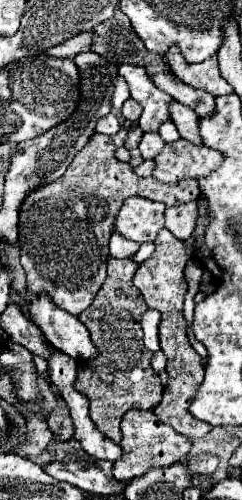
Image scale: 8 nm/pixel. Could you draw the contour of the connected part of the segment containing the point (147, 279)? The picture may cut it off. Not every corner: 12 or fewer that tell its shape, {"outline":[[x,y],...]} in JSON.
{"outline":[[160,230],[133,284],[162,312],[168,358],[162,422],[188,438],[212,426],[188,412],[204,362],[186,338],[184,242]]}

